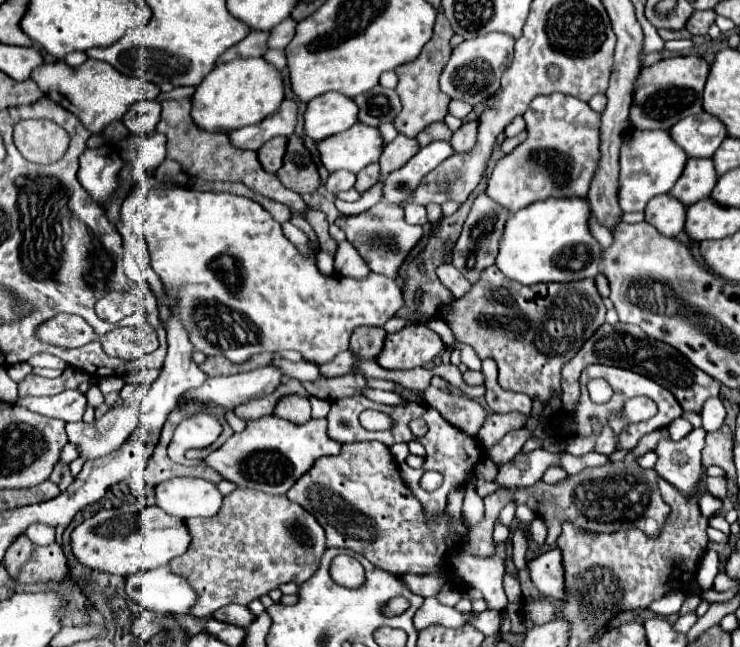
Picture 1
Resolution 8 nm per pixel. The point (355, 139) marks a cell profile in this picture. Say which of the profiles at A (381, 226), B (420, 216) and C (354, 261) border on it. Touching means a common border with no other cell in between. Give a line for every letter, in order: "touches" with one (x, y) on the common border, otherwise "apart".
A: apart
B: apart
C: apart

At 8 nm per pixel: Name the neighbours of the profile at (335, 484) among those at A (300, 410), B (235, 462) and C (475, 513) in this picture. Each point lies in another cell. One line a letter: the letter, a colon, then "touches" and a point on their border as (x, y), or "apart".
A: apart
B: touches (313, 465)
C: touches (465, 522)

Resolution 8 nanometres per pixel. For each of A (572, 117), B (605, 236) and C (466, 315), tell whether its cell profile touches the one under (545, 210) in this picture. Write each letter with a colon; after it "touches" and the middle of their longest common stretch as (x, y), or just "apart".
A: touches (547, 199)
B: touches (593, 235)
C: touches (538, 282)

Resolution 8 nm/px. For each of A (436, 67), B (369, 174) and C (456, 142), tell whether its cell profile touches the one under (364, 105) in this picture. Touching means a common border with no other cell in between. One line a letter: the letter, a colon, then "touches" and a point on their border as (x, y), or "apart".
A: touches (401, 104)
B: apart
C: apart

